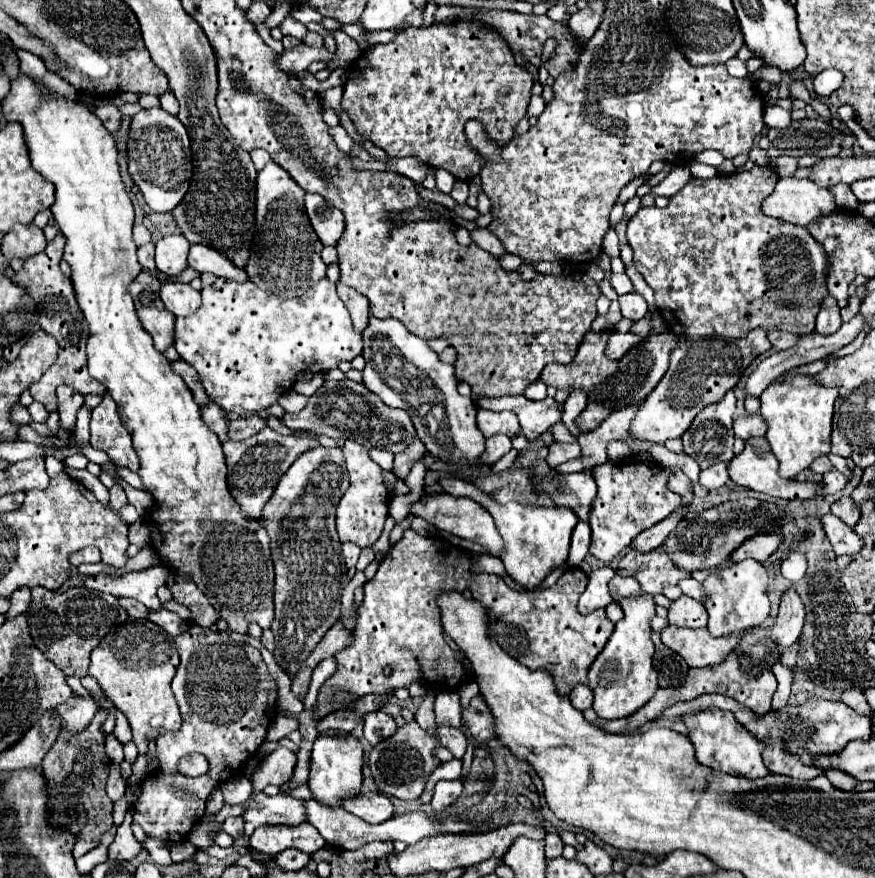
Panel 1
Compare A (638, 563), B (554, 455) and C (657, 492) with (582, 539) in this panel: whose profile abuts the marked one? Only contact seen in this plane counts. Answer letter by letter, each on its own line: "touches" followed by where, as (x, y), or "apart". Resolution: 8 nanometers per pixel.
A: apart
B: apart
C: touches (590, 536)

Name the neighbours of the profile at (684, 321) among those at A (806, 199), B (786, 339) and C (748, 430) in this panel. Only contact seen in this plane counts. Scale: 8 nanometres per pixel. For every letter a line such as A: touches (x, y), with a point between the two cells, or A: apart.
A: touches (775, 216)
B: touches (785, 331)
C: apart

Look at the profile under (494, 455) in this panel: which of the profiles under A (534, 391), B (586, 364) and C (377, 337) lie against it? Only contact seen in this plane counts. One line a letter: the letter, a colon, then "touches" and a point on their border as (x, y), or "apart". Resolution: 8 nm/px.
A: apart
B: apart
C: touches (482, 451)

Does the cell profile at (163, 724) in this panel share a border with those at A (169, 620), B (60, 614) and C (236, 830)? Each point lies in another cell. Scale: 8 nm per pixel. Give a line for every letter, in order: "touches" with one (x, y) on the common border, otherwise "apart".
A: touches (160, 627)
B: touches (101, 640)
C: apart

